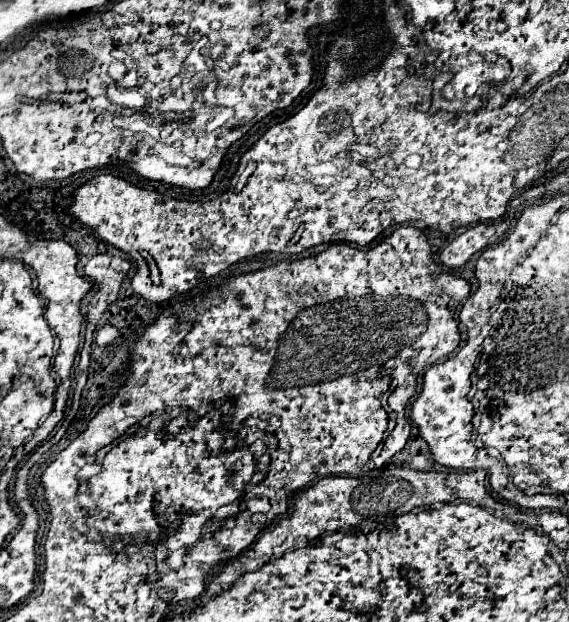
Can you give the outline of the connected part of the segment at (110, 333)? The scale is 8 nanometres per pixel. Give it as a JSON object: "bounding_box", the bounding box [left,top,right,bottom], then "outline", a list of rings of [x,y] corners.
{"bounding_box":[97,324,119,346],"outline":[[[103,324],[99,330],[97,330],[97,344],[99,346],[107,346],[107,344],[111,344],[115,338],[117,338],[117,334],[119,334],[119,330],[117,328],[113,328],[111,324]]]}

